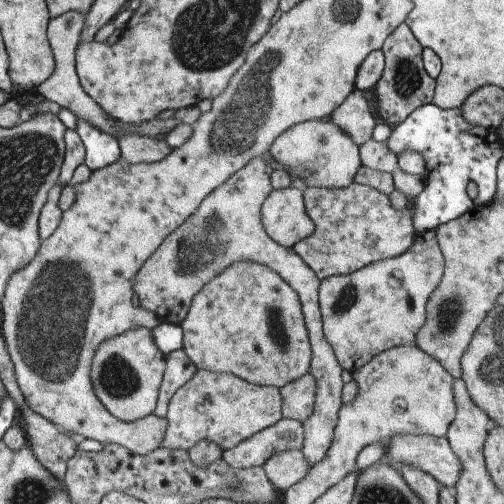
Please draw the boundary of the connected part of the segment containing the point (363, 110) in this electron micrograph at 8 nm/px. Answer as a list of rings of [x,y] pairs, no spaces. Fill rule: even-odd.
[[[355,89],[339,108],[329,117],[344,134],[348,134],[358,147],[372,139],[372,131],[376,126],[376,118],[370,110],[370,102],[366,94]]]

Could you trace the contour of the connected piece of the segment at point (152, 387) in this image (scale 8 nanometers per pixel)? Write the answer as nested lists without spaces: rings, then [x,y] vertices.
[[[144,326],[130,328],[119,336],[112,336],[108,340],[104,340],[104,343],[98,346],[90,368],[90,380],[92,380],[96,398],[112,416],[125,422],[133,422],[152,415],[166,371],[166,361],[166,356],[156,346],[156,340],[154,340],[154,334],[150,328],[144,328]]]

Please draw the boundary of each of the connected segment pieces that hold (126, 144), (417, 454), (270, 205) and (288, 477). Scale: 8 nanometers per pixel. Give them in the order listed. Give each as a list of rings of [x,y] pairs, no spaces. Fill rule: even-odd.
[[[122,134],[117,141],[121,158],[131,164],[162,161],[174,150],[168,142],[150,138],[150,136],[142,136],[142,134]]]
[[[404,434],[404,436],[393,435],[392,438],[384,441],[386,443],[386,459],[384,460],[394,466],[398,472],[402,470],[402,466],[416,466],[416,468],[424,470],[426,474],[434,476],[440,486],[443,485],[454,490],[456,482],[460,480],[460,474],[462,474],[462,464],[446,437]]]
[[[297,188],[273,190],[261,212],[264,230],[283,248],[293,248],[314,233],[315,226],[306,213],[303,194]]]
[[[291,449],[274,454],[262,468],[268,481],[276,489],[286,492],[303,480],[312,467],[306,462],[300,449]]]

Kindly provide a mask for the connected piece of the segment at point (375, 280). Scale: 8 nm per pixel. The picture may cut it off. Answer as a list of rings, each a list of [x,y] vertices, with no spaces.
[[[434,231],[416,234],[412,248],[400,256],[374,262],[350,275],[321,281],[319,308],[323,334],[342,371],[354,373],[392,348],[412,346],[426,322],[426,304],[442,281],[445,259]]]

